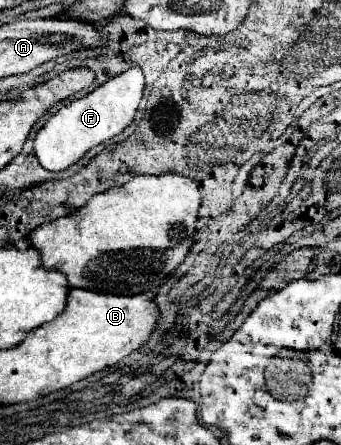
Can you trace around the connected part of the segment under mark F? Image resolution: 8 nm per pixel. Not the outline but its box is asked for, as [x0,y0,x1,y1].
[34,67,144,173]

